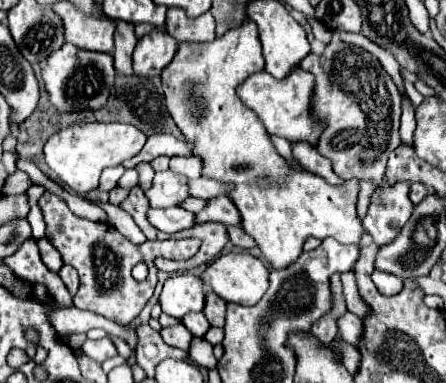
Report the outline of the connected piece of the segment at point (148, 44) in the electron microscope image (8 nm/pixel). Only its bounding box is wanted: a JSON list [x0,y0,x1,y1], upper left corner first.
[133,28,177,76]

